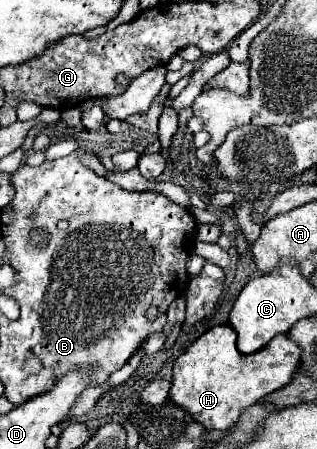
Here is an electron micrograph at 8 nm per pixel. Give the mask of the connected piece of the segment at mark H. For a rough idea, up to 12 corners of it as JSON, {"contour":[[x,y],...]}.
{"contour":[[215,325],[173,365],[169,399],[211,429],[293,381],[281,333],[243,355]]}

